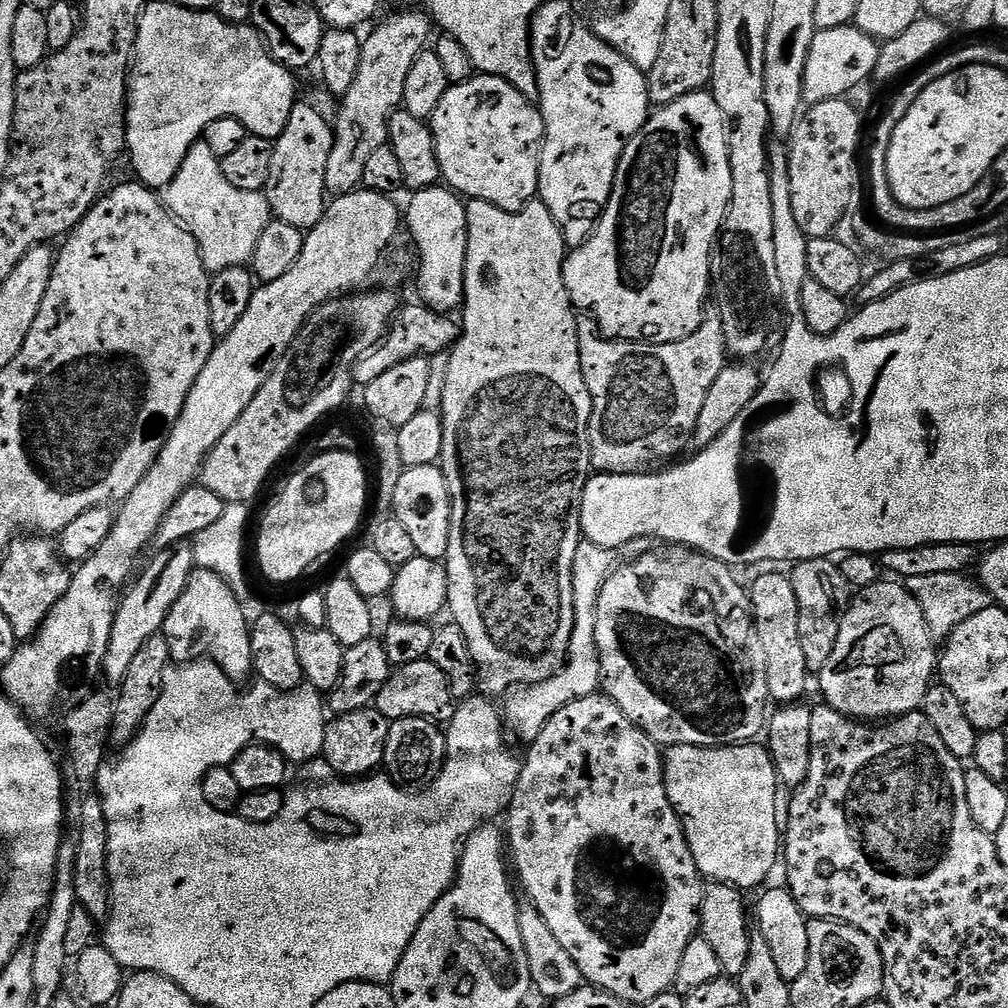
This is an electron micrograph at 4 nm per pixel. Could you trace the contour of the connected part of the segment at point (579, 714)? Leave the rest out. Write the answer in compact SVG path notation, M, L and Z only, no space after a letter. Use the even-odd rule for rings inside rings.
M597 694L578 698L562 706L562 710L558 710L558 714L554 714L554 718L550 718L550 722L542 726L536 739L527 747L528 757L523 757L514 798L506 809L506 844L510 849L511 863L512 860L516 863L516 872L520 875L521 886L524 887L523 895L537 908L546 925L550 926L551 933L577 963L578 970L587 983L622 998L629 1006L643 1006L675 985L682 953L692 941L692 937L700 931L700 907L706 887L706 881L694 862L694 854L690 852L680 816L666 794L664 752L661 745L647 736L634 722L630 722L630 718L622 714L622 710L612 699Z

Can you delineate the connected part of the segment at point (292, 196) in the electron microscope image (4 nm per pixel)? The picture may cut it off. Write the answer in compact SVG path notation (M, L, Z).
M297 102L290 110L286 130L274 141L270 158L270 178L263 194L273 217L286 226L307 230L318 226L326 207L326 158L332 149L333 125L316 108Z

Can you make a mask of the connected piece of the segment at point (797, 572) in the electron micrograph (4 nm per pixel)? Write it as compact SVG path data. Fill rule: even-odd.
M831 559L802 560L791 569L794 595L798 597L798 638L802 638L802 654L806 654L809 673L818 674L826 666L826 658L838 642L844 612L850 603L850 589L840 572L839 563Z

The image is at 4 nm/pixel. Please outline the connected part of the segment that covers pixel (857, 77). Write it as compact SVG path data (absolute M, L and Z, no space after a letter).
M849 26L819 30L810 46L810 58L804 71L804 103L811 106L827 100L839 100L848 90L869 79L876 71L881 45L861 28Z

